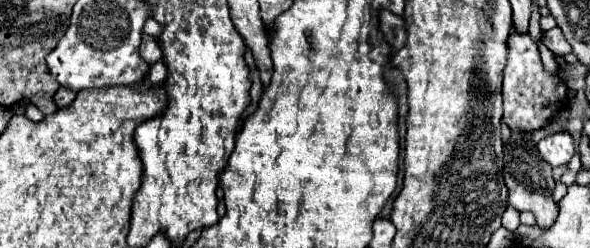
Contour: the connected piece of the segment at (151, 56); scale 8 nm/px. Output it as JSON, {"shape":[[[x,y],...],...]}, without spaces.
{"shape":[[[146,35],[140,43],[140,57],[146,65],[154,65],[156,61],[160,61],[160,49],[156,49],[156,41],[152,41],[150,35]]]}

